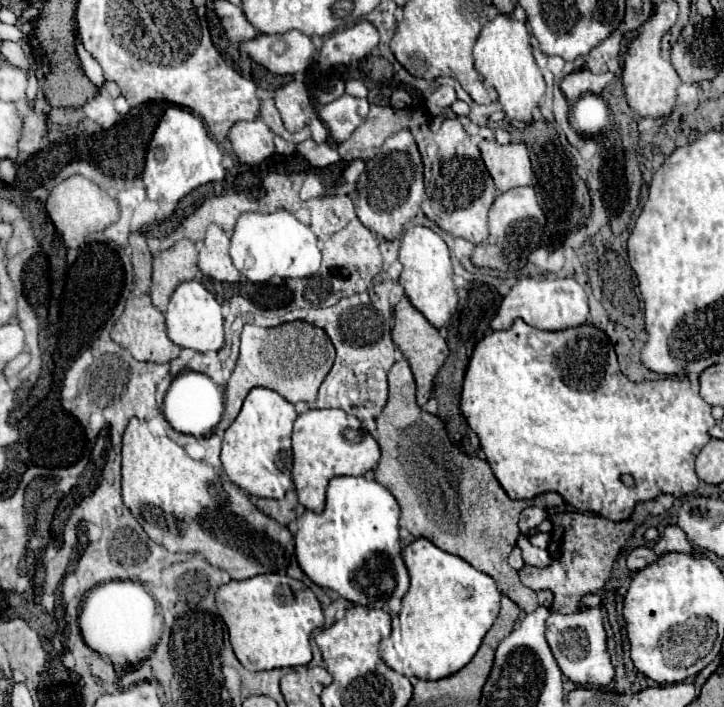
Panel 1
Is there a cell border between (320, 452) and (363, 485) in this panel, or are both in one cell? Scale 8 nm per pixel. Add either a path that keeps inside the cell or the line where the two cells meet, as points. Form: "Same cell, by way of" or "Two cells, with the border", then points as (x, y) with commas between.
Two cells, with the border (302, 509), (321, 513), (325, 507), (328, 483), (334, 477), (363, 476), (368, 471), (373, 470)

